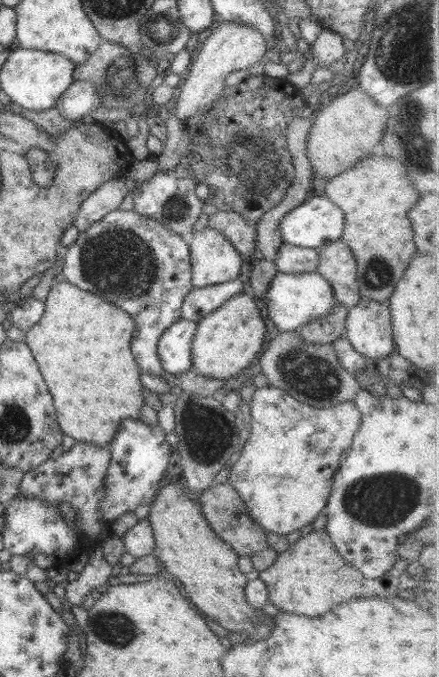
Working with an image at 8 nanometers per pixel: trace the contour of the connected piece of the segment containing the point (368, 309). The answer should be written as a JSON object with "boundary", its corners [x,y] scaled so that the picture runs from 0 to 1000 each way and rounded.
{"boundary":[[[822,440],[793,456],[786,498],[831,529],[888,529],[900,516],[884,448]]]}

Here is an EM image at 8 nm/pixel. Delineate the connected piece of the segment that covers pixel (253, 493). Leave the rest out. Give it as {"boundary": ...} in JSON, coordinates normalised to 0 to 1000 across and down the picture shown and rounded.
{"boundary":[[[610,569],[585,573],[567,594],[572,606],[569,645],[563,648],[547,679],[524,694],[517,712],[542,725],[567,761],[626,793],[686,783],[711,773],[738,753],[756,727],[756,708],[800,660],[806,640],[818,634],[822,609],[804,592],[788,592],[743,603],[692,597],[647,579]]]}

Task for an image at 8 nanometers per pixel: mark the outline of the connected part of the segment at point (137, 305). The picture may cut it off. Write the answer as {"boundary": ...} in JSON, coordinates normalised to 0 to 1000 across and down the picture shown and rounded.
{"boundary":[[[264,309],[239,316],[194,341],[180,341],[175,355],[155,363],[146,384],[144,406],[150,415],[196,431],[230,437],[237,443],[294,462],[305,471],[308,489],[298,502],[298,518],[312,532],[319,548],[371,558],[380,570],[403,576],[403,557],[378,552],[369,544],[358,521],[358,508],[369,492],[390,479],[410,473],[421,437],[440,427],[426,352],[392,343],[369,329],[339,323],[326,316]]]}

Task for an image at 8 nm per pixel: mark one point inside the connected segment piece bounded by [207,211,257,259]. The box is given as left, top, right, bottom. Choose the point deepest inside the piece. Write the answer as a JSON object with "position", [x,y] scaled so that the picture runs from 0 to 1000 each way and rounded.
{"position":[549,344]}

